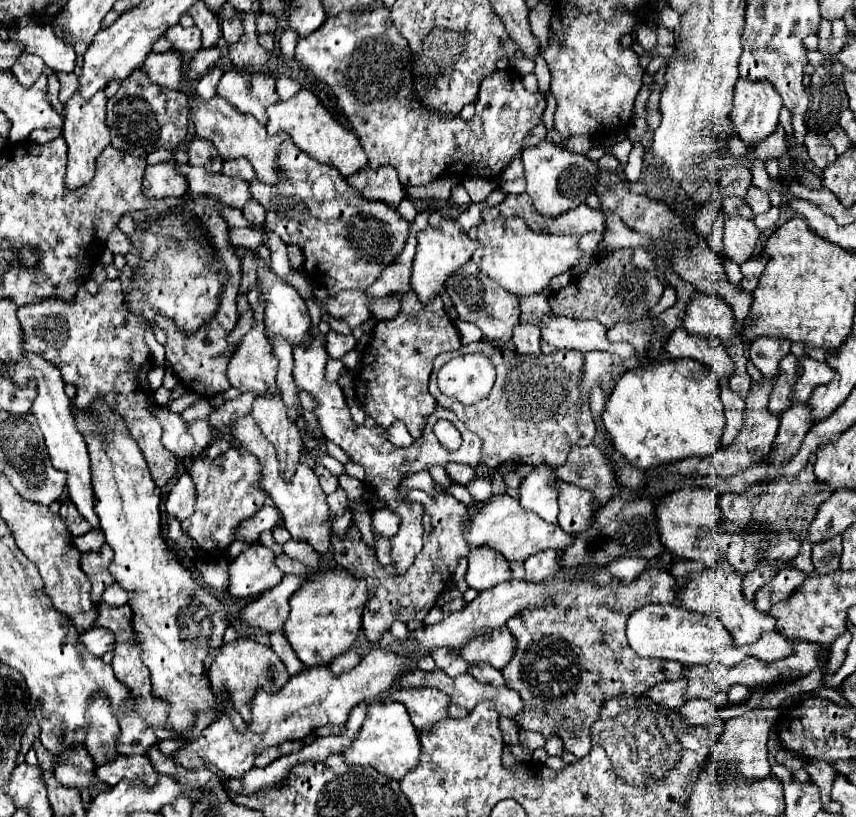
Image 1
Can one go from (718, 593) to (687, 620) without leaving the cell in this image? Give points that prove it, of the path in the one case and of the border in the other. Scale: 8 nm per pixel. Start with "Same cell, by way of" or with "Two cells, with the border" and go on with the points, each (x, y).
Two cells, with the border (677, 602), (681, 607), (695, 613), (716, 617), (730, 633), (733, 643), (738, 646), (756, 643), (761, 639), (763, 633), (777, 630)

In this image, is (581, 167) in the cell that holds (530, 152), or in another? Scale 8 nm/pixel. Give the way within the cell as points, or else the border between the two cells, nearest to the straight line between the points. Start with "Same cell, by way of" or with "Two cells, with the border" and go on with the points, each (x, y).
Same cell, by way of (556, 152), (582, 165)

